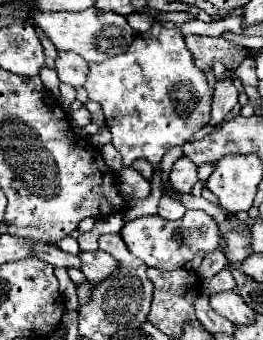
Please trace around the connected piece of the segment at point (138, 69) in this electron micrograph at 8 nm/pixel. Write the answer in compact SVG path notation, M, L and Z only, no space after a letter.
M154 24L152 30L138 34L132 46L102 64L88 64L88 80L84 84L88 98L96 100L106 116L106 126L112 132L112 144L124 158L124 166L130 166L138 158L146 158L152 166L158 166L162 156L174 148L186 144L198 130L208 124L208 114L212 108L212 92L206 76L194 66L192 54L184 44L184 36L178 28L164 28Z

